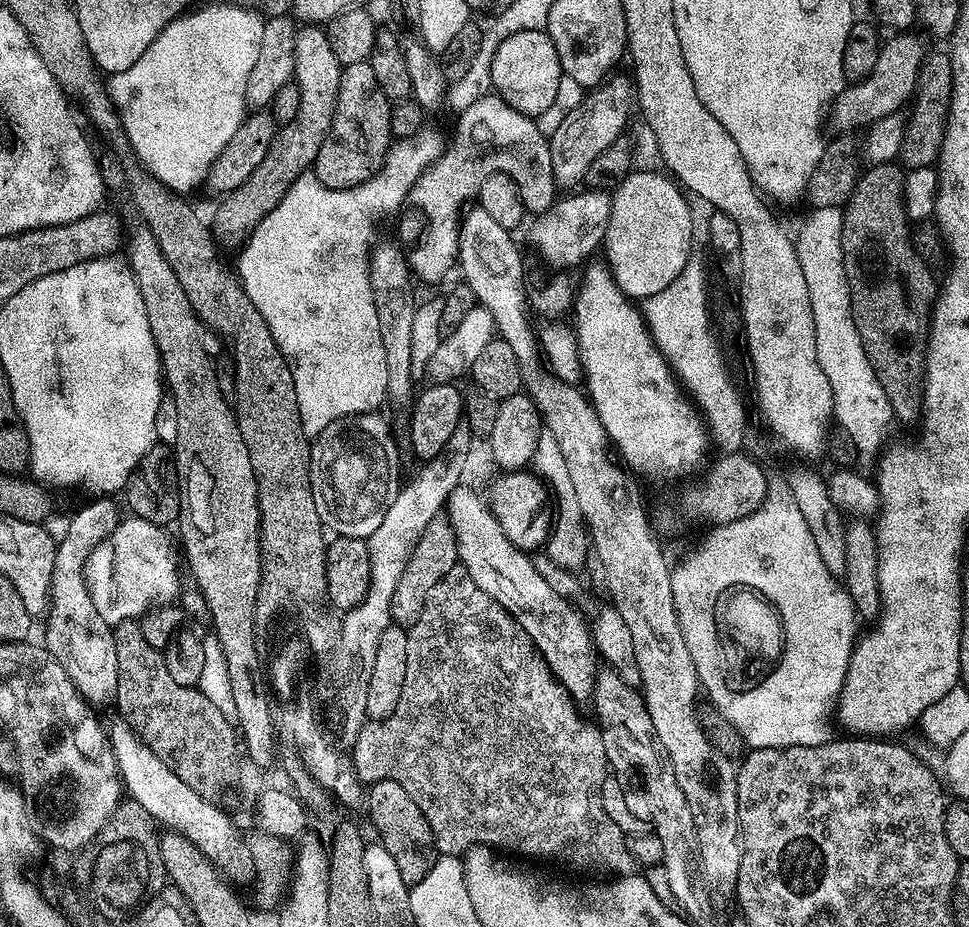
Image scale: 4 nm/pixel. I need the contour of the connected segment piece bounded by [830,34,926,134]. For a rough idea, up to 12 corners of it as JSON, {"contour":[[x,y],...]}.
{"contour":[[885,39],[878,66],[830,105],[836,134],[867,129],[916,95],[926,55]]}

